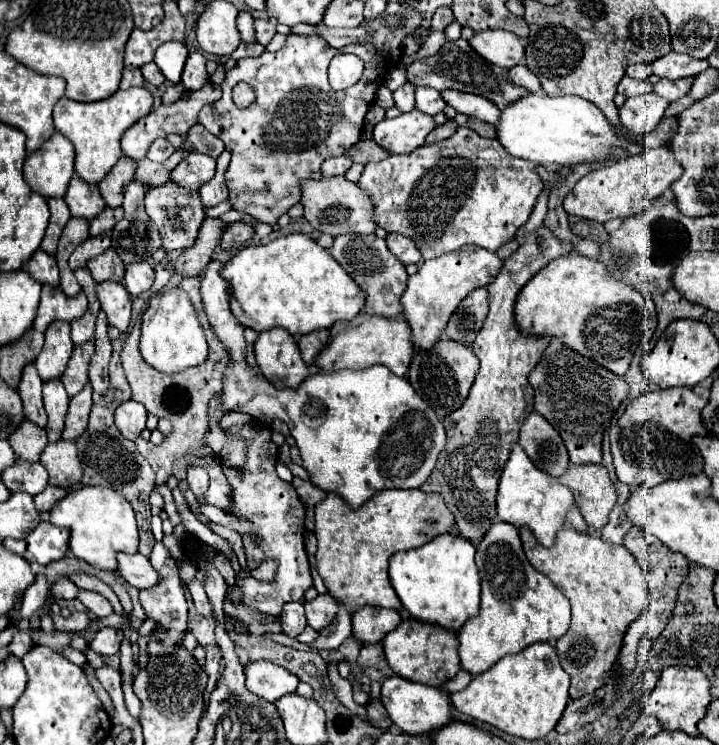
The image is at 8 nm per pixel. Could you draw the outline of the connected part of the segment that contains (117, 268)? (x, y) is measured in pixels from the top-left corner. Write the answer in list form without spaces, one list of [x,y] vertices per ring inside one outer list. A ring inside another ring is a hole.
[[[107,249],[107,253],[101,253],[99,257],[93,257],[91,261],[87,261],[87,267],[97,283],[109,281],[109,279],[123,281],[123,275],[125,275],[125,265],[113,249]]]

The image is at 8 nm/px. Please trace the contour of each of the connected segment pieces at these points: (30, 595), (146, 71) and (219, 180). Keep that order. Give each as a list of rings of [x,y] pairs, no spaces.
[[[43,573],[35,575],[35,581],[27,587],[23,593],[23,607],[21,607],[21,619],[29,619],[47,599],[49,595],[49,583]]]
[[[147,63],[147,65],[143,65],[141,71],[143,71],[145,81],[149,81],[149,83],[155,85],[155,87],[159,87],[161,83],[165,83],[165,77],[159,73],[159,67],[157,67],[155,63]]]
[[[223,151],[217,159],[217,173],[211,181],[199,187],[199,197],[205,207],[213,207],[227,199],[227,187],[225,187],[225,169],[229,165],[229,153]]]

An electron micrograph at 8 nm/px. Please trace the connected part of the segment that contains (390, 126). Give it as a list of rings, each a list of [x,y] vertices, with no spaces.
[[[417,109],[401,113],[395,119],[383,119],[373,127],[373,141],[387,149],[391,155],[405,155],[425,145],[427,135],[435,129],[431,115]]]

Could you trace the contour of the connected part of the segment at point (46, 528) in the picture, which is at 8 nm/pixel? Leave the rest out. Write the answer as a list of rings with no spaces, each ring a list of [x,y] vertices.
[[[49,521],[39,523],[33,533],[25,539],[3,539],[5,549],[21,555],[29,563],[49,565],[65,555],[69,549],[69,531],[65,527],[57,527]]]

